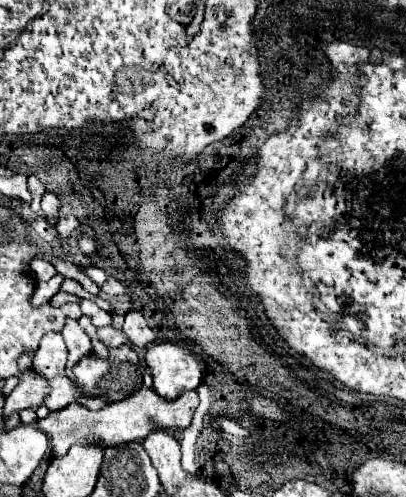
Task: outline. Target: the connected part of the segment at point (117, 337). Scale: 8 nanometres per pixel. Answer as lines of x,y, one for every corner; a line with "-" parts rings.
113,326
97,328
97,336
99,336
99,340
105,344
105,348
119,348
121,344
127,344
127,338
123,336
123,332
115,330

